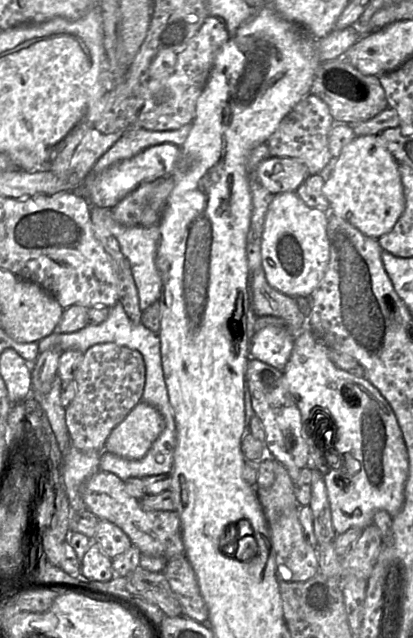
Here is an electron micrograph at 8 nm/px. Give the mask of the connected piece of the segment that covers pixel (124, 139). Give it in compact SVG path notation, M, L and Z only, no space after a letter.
M192 123L171 131L149 131L131 127L125 134L97 161L93 173L100 173L119 162L128 160L140 152L157 145L172 144L181 148L192 128Z

